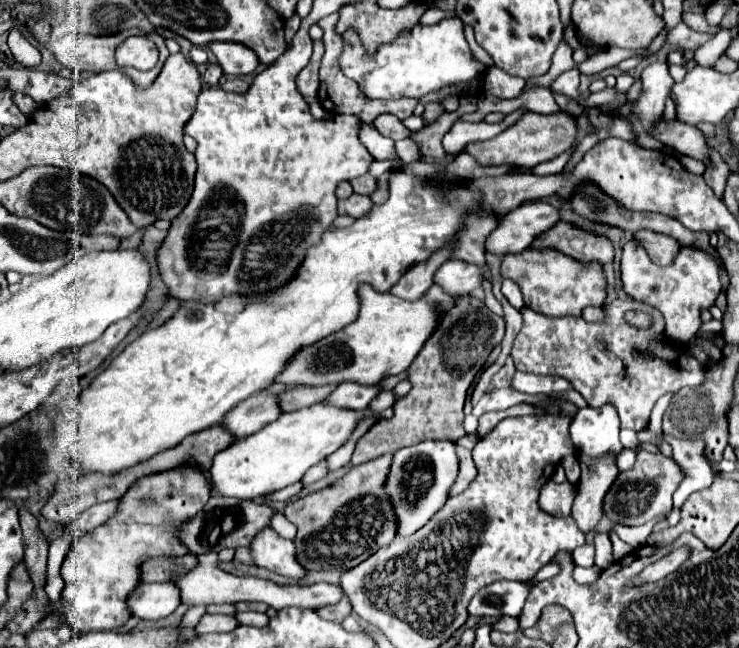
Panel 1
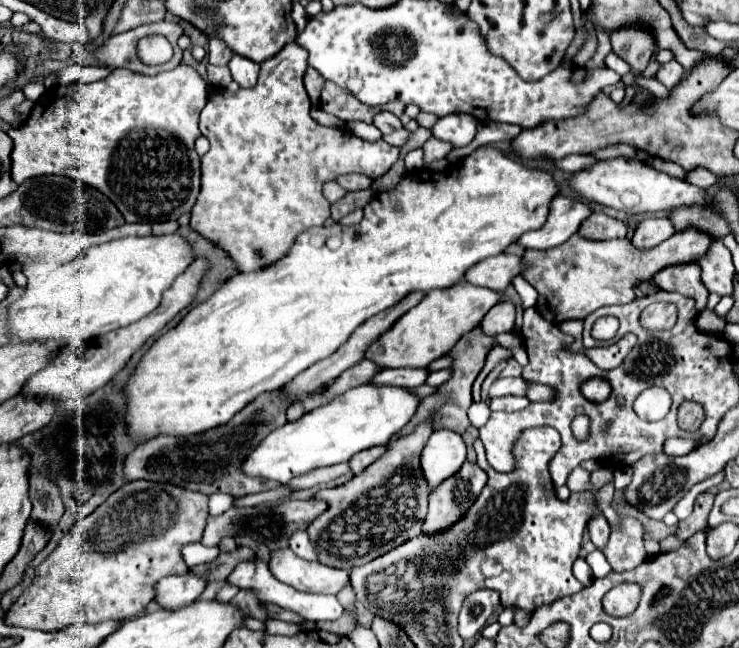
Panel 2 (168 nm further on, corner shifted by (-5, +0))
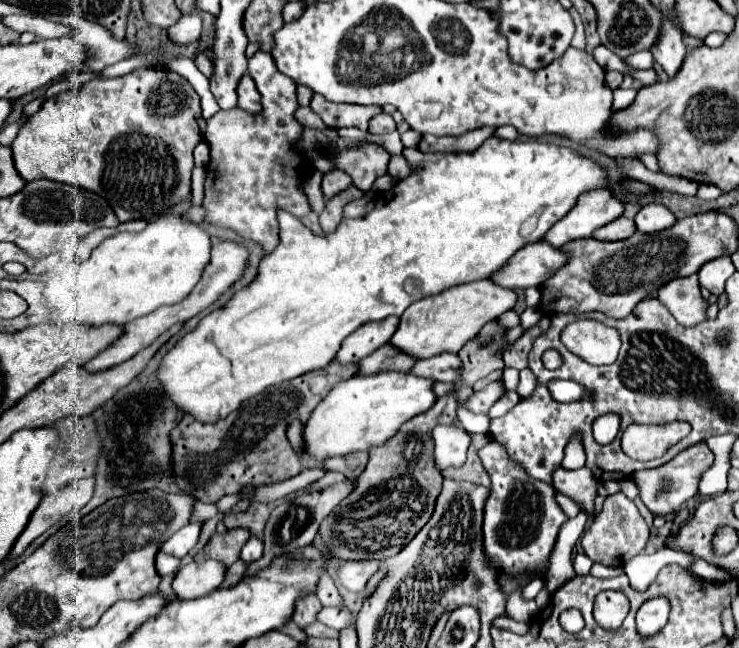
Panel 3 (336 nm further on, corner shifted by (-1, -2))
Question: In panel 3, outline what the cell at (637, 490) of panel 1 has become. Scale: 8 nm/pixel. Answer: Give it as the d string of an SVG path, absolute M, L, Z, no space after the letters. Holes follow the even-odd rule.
M699 442L687 450L683 450L681 454L677 454L669 464L653 468L653 470L641 470L637 474L633 474L633 480L639 486L641 492L641 500L643 504L653 512L653 514L673 514L677 512L689 498L693 498L697 494L697 486L699 486L699 478L705 470L709 470L709 466L713 464L713 452L707 448L705 442Z

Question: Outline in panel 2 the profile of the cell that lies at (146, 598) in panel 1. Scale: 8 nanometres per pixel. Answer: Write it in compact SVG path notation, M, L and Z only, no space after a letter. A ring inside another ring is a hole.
M193 574L167 576L155 584L155 602L163 610L179 610L181 606L195 602L205 586L207 582Z

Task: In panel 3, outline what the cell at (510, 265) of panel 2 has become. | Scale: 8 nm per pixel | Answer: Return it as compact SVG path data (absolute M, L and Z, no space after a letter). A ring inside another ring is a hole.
M539 240L535 244L527 244L527 248L521 248L511 258L511 264L507 264L503 272L495 272L491 280L511 290L541 286L565 262L567 262L567 254L561 248L555 248L549 242Z

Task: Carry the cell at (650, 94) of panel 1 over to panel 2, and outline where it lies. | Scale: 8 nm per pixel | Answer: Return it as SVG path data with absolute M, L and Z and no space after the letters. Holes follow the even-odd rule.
M671 60L671 62L659 66L655 78L657 78L667 90L673 90L673 88L681 82L681 78L683 78L683 68L679 66L677 60Z

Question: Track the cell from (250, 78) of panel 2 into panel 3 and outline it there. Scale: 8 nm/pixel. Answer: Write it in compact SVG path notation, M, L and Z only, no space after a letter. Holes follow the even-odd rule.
M249 74L243 76L243 80L239 82L237 94L239 94L239 108L243 108L249 114L259 114L261 112L261 102L259 102L261 96L259 96L259 92L255 88L255 82Z

